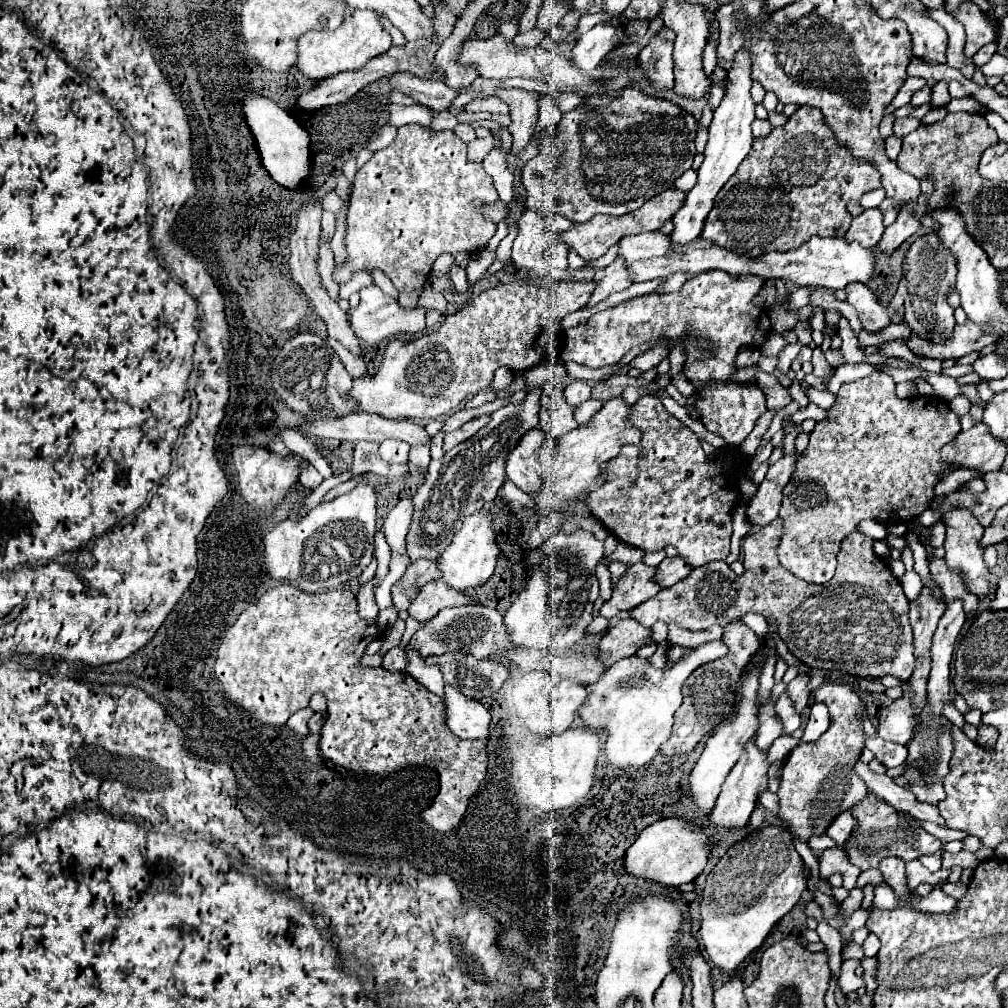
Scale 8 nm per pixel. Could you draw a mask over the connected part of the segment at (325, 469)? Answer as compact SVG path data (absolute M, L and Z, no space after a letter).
M282 428L282 430L280 430L280 440L290 448L290 452L294 452L296 456L307 459L324 479L333 476L333 470L327 460L314 448L314 444L308 442L298 430Z

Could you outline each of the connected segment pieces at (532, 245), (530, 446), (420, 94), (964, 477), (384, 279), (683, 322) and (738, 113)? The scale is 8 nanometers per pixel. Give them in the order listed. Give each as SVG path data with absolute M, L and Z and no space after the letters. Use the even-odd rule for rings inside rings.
M526 210L520 218L520 232L514 240L512 248L512 260L518 268L526 270L532 280L548 284L548 282L558 282L566 276L568 268L568 246L562 240L560 230L552 230L546 224L546 218L538 210Z
M538 428L530 430L530 434L526 434L522 442L518 442L518 446L506 460L506 474L522 492L538 494L544 488L542 464L538 460L538 450L544 440L546 438L540 434Z
M394 74L390 78L390 84L398 92L402 92L406 96L412 96L422 106L428 106L428 108L438 110L438 112L450 110L452 100L458 96L458 90L446 86L444 82L422 80L414 74Z
M956 469L935 486L934 492L937 496L949 494L956 491L956 488L961 483L963 484L973 479L983 479L983 476L983 474L974 470Z
M373 270L370 272L374 283L385 293L393 298L398 298L398 291L395 286L392 284L390 279L381 271Z
M710 270L710 272L702 272L694 278L688 278L688 282L678 290L678 292L670 292L670 294L646 294L640 298L632 298L626 300L610 310L592 314L584 324L576 326L576 328L568 328L564 330L564 344L562 344L562 360L564 362L578 362L584 364L588 368L604 368L610 364L618 364L622 360L622 356L636 344L642 342L652 342L658 338L672 338L678 342L686 344L686 354L688 360L684 364L684 374L688 376L688 380L696 386L696 392L700 394L696 408L700 414L702 424L706 426L708 432L718 434L720 438L726 440L728 446L738 446L744 442L744 438L752 432L756 420L762 416L762 412L766 412L766 396L760 390L760 386L750 386L750 384L734 384L728 382L728 376L736 370L736 354L740 348L746 346L762 346L768 332L762 330L758 326L758 320L768 320L764 316L764 312L760 308L756 308L752 304L752 298L760 292L762 288L762 278L758 276L746 276L746 278L730 278L730 274L722 272L722 270ZM696 338L710 338L714 348L712 350L704 350L696 344Z
M746 52L736 54L732 70L728 70L728 78L730 78L730 84L726 84L726 88L724 88L724 98L722 98L720 106L716 108L714 120L712 120L710 130L708 130L708 144L706 144L706 152L704 152L704 162L698 170L698 182L686 194L686 204L678 210L678 214L674 214L676 228L672 232L672 238L678 244L686 244L702 234L704 220L706 220L708 212L712 210L716 194L728 182L728 178L736 174L738 164L752 150L754 138L752 138L750 126L752 126L756 116L754 116L754 100L750 96L750 86L752 86L750 54L746 54Z

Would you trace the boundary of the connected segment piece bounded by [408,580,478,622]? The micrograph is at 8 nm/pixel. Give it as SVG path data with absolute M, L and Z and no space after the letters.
M438 580L438 582L430 582L430 584L422 586L422 592L410 604L408 614L414 616L418 622L428 622L444 608L462 606L462 604L476 604L476 602L478 602L476 596L452 590L450 586L446 586L444 580Z

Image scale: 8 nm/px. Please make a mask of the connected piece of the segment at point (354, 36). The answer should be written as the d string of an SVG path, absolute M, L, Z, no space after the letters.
M352 10L352 18L344 20L336 30L308 32L298 40L296 68L308 78L326 78L344 70L358 70L370 58L386 52L392 46L390 34L380 24L380 14L374 10Z

